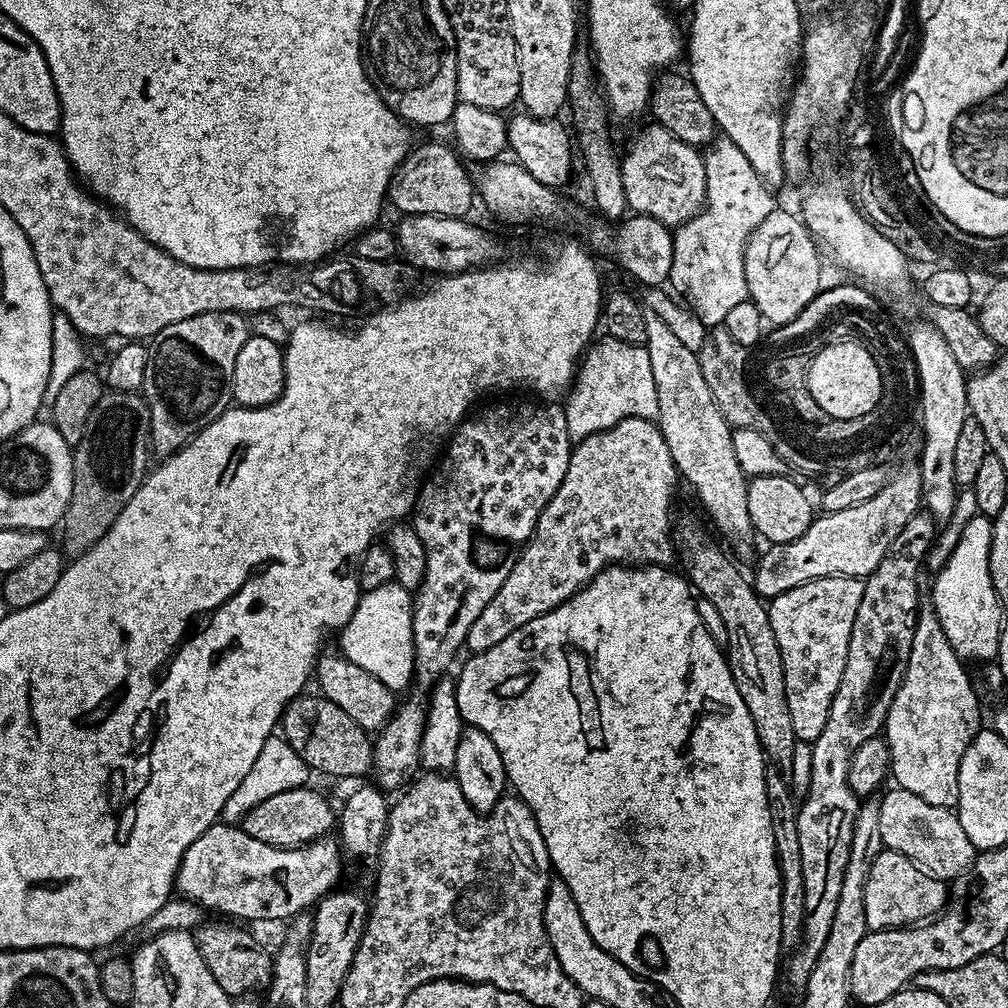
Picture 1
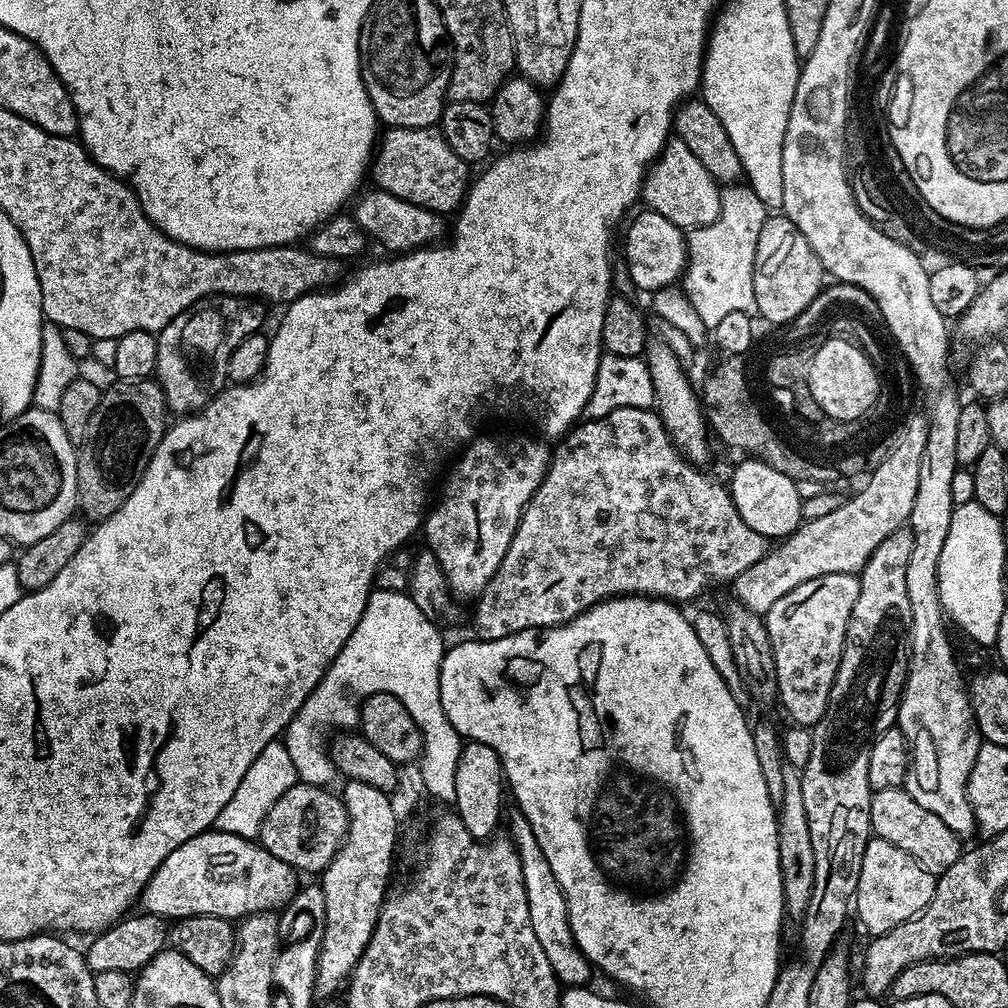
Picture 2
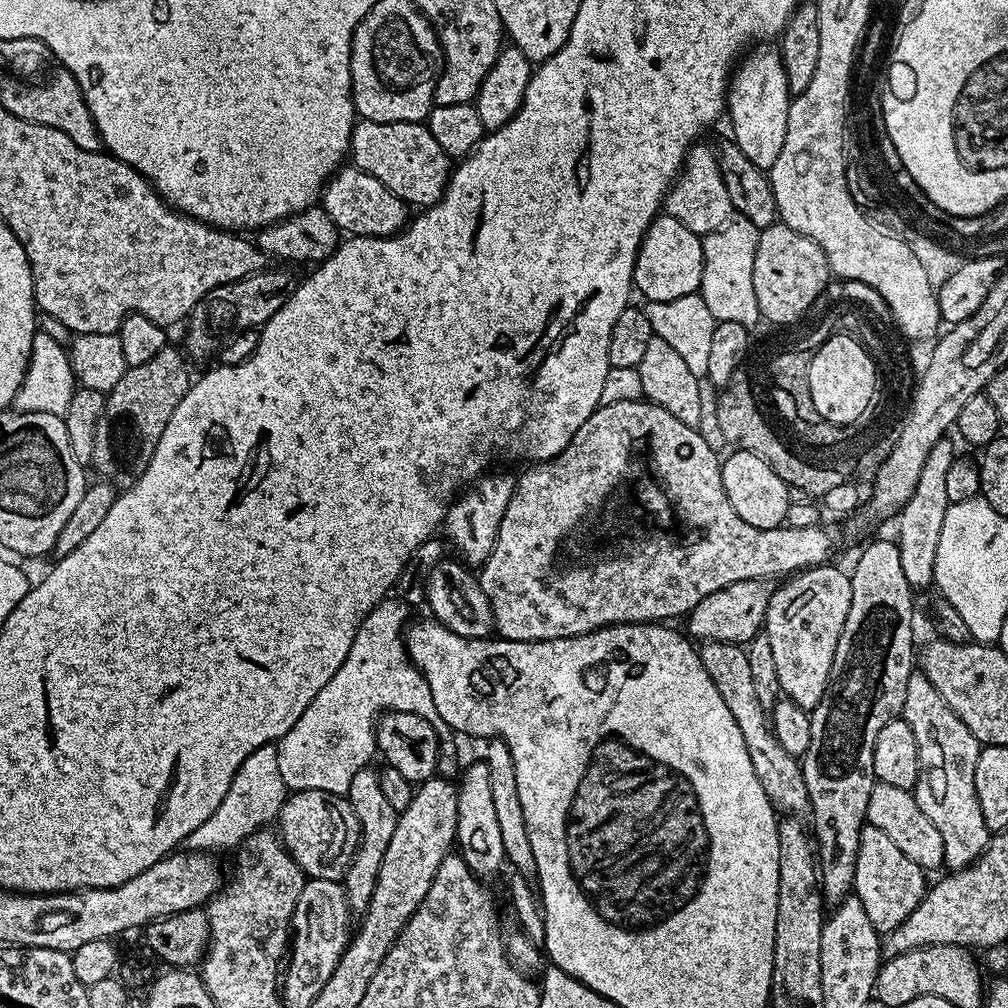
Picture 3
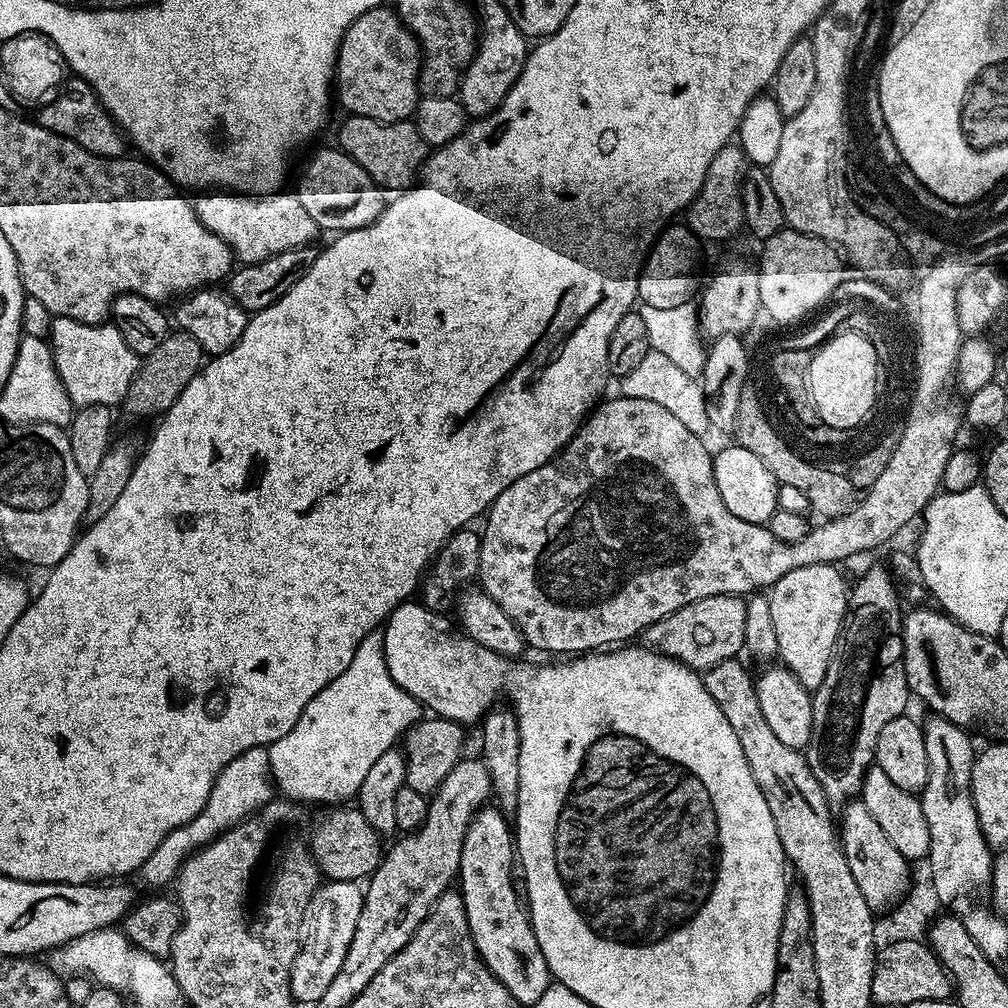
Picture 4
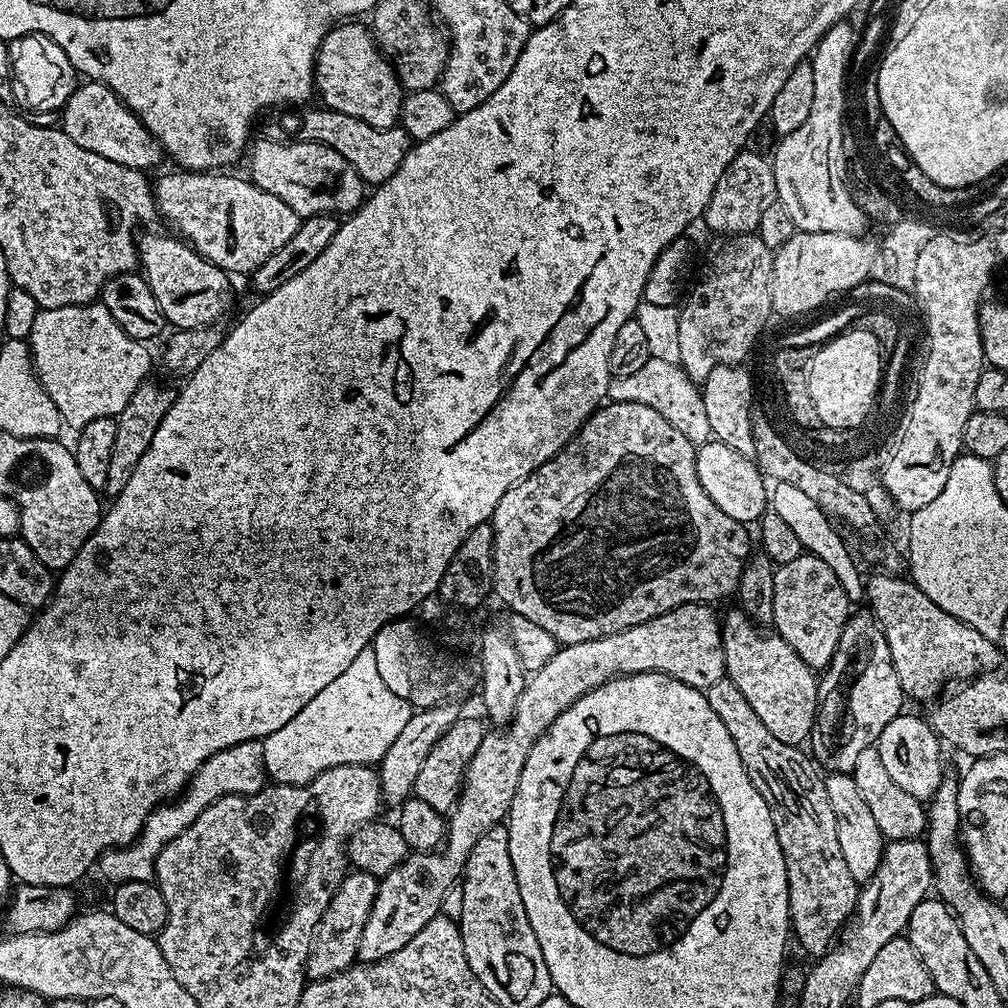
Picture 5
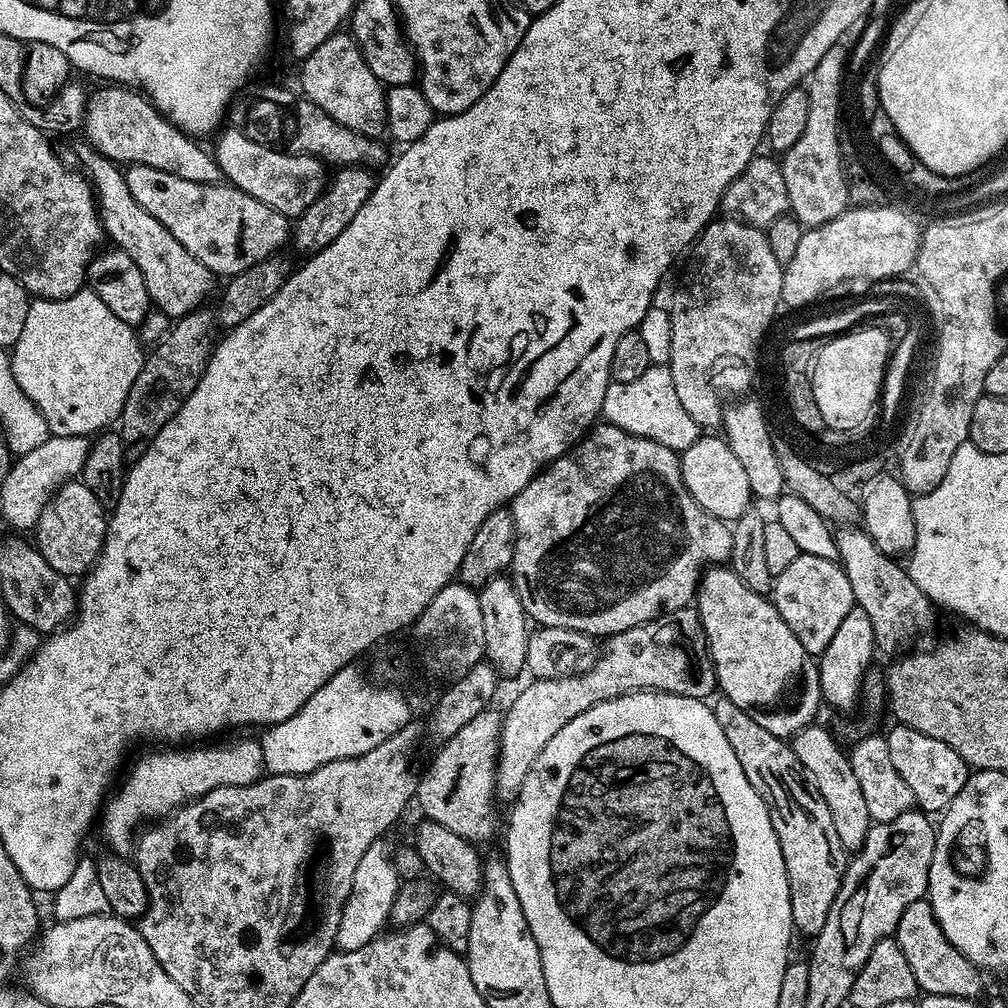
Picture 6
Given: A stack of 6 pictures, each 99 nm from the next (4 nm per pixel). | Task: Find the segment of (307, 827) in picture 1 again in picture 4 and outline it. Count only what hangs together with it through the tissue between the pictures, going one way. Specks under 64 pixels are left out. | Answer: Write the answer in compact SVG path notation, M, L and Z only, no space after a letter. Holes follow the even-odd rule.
M338 806L328 812L316 824L310 835L310 851L321 870L321 875L328 880L361 881L367 879L380 865L383 859L382 843L378 832L370 826L358 808Z

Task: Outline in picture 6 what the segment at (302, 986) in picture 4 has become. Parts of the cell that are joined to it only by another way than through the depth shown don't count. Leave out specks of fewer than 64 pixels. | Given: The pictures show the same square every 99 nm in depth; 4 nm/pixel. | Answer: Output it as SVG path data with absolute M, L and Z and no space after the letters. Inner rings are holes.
M383 843L371 844L362 854L362 862L358 862L358 870L354 870L354 882L350 886L350 894L342 906L342 916L338 918L338 930L334 941L335 947L341 952L356 950L358 946L369 944L381 935L380 928L389 923L394 898L402 877L396 872L393 857L383 848Z

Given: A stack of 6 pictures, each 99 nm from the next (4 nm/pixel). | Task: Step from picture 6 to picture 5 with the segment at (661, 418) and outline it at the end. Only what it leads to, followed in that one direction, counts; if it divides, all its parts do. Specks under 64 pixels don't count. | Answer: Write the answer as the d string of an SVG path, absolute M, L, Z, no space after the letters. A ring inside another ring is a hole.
M651 358L635 374L627 378L613 377L608 383L607 397L613 402L638 402L658 411L676 430L690 438L697 446L711 439L710 422L707 421L706 406L701 400L701 389L685 374L679 363L674 364Z

